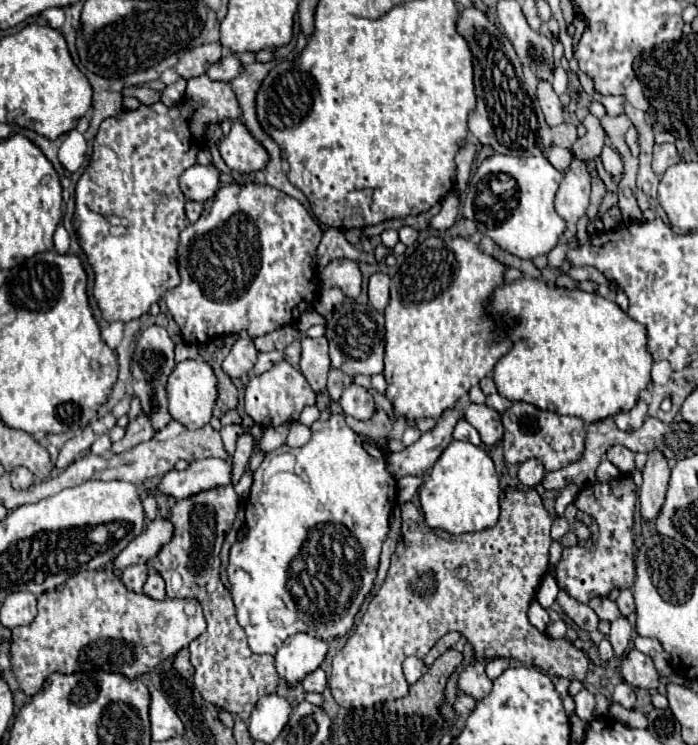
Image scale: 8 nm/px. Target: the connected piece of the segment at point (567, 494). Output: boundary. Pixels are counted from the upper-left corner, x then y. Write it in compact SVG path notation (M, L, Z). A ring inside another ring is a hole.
M574 483L566 485L566 487L560 491L560 495L558 495L558 499L556 499L556 513L558 513L558 515L562 515L564 509L566 509L566 505L576 499L578 491L580 491L580 487L576 487Z

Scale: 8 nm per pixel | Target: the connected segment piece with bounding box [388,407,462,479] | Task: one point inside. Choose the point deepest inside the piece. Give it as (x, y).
(418, 458)

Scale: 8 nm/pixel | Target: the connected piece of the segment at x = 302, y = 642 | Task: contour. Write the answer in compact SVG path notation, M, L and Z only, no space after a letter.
M294 633L290 635L280 651L276 653L276 669L280 677L288 681L288 685L296 685L308 671L320 667L328 653L328 643L310 633Z

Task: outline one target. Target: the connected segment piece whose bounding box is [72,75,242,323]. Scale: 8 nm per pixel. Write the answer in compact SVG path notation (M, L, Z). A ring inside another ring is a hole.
M200 75L200 77L192 77L188 79L188 87L186 87L186 97L182 103L174 105L174 107L166 107L164 103L154 103L150 107L146 105L140 105L138 109L134 111L124 111L120 115L114 115L114 117L108 117L102 121L98 133L96 133L96 139L94 139L94 147L92 147L92 157L90 157L90 163L86 167L86 171L82 173L82 177L78 179L76 183L76 209L74 209L74 219L72 219L72 225L74 225L74 231L78 235L78 245L80 249L84 251L92 271L94 271L94 299L100 307L100 313L102 317L108 321L108 323L114 323L114 321L132 321L132 319L138 319L140 315L148 313L150 305L156 303L164 291L176 287L176 283L180 283L180 275L178 275L178 267L176 267L176 247L178 247L178 235L180 231L188 225L188 219L186 219L186 213L184 213L184 195L180 191L180 183L178 183L178 177L180 177L180 171L196 165L196 153L200 149L200 143L204 147L204 129L208 123L220 123L222 119L240 119L242 117L242 111L240 111L240 105L236 101L236 95L234 91L230 89L228 83L224 81L212 81L208 79L208 75ZM110 225L122 225L124 227L124 233L118 235L118 237L112 237L110 235Z

